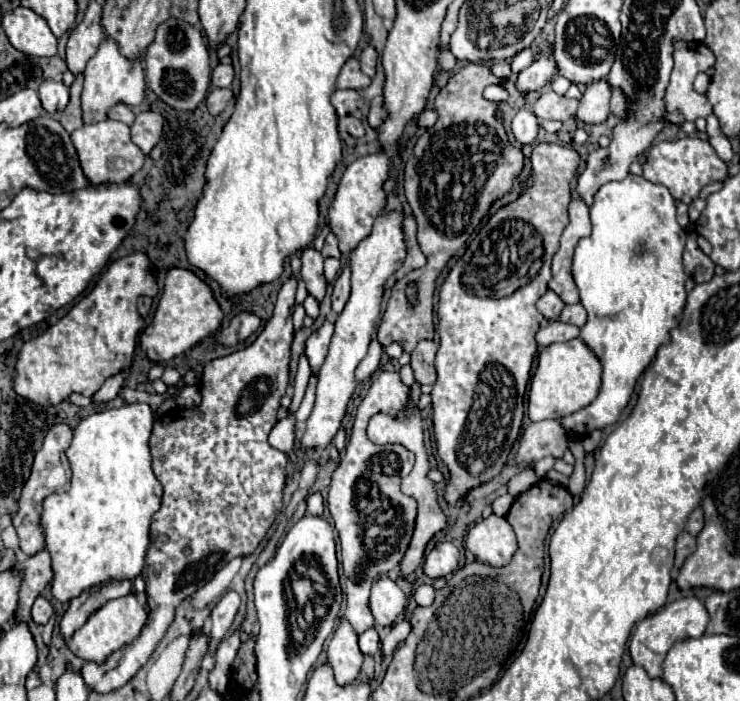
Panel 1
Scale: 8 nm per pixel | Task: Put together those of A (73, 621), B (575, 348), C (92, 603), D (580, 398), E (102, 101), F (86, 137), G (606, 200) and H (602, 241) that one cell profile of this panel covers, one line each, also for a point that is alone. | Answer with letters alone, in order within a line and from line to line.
A C
B D
E
F
G H

